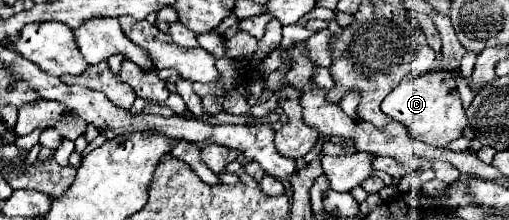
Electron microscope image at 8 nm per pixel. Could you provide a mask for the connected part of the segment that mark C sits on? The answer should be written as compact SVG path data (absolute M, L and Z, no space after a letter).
M431 70L421 76L407 76L397 88L387 94L387 98L381 102L381 110L393 120L405 124L415 140L431 144L435 148L447 148L447 144L457 140L467 126L467 116L459 100L455 76L445 70Z

